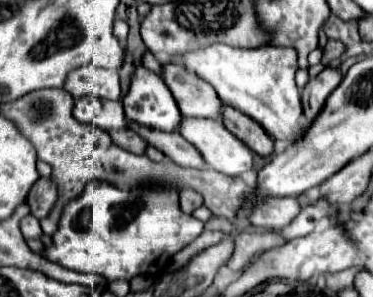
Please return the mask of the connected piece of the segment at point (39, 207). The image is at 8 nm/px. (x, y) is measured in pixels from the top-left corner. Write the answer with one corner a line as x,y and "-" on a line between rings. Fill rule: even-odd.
44,177
44,179
38,179
32,189
30,189
30,195
28,195
28,203
30,203
30,209
32,209
32,215
42,219
50,213
52,205
56,203
58,199
58,189
56,185

